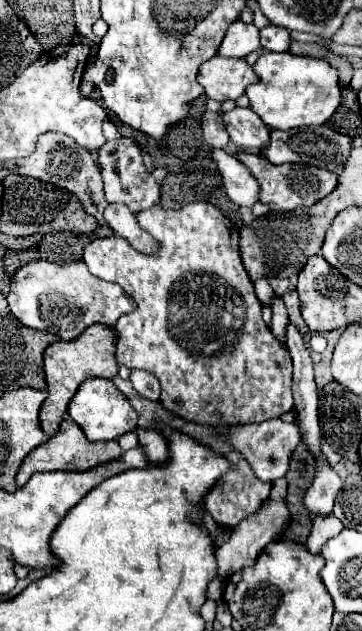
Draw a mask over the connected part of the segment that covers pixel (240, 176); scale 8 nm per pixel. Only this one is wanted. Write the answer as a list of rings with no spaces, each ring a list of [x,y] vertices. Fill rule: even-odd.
[[[220,148],[212,150],[212,158],[218,164],[218,170],[224,178],[224,188],[228,198],[238,206],[252,208],[252,204],[258,202],[260,186],[258,186],[258,180],[250,174],[250,170],[244,168],[240,160],[236,160],[234,156],[226,154]]]

